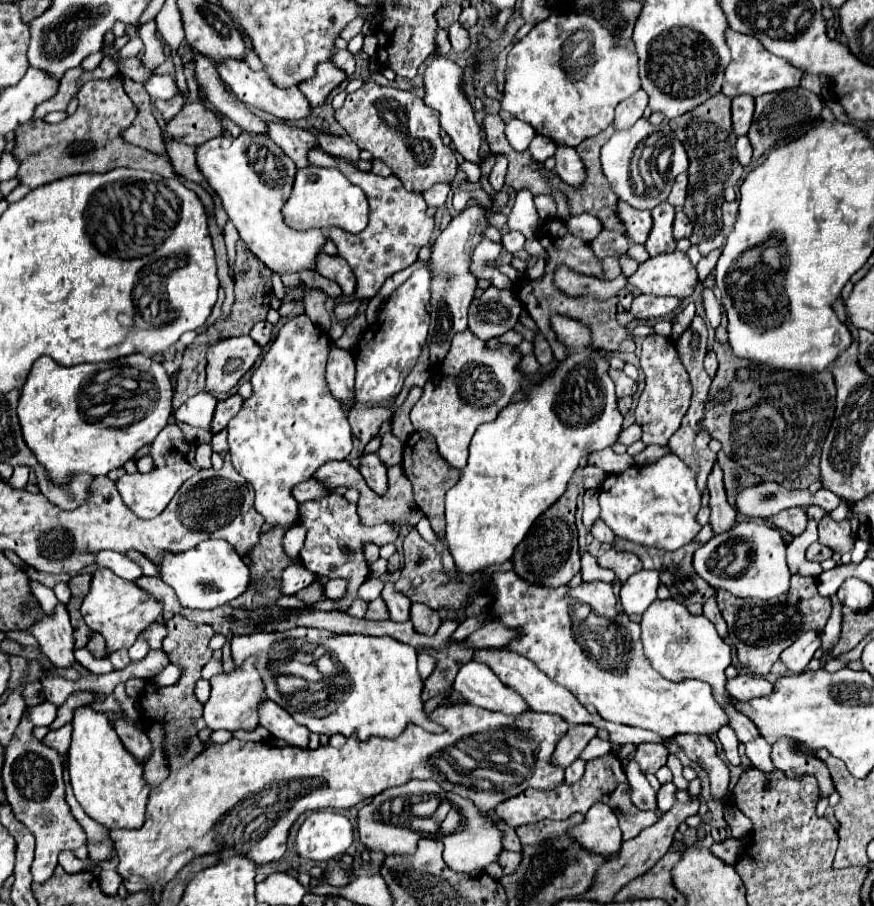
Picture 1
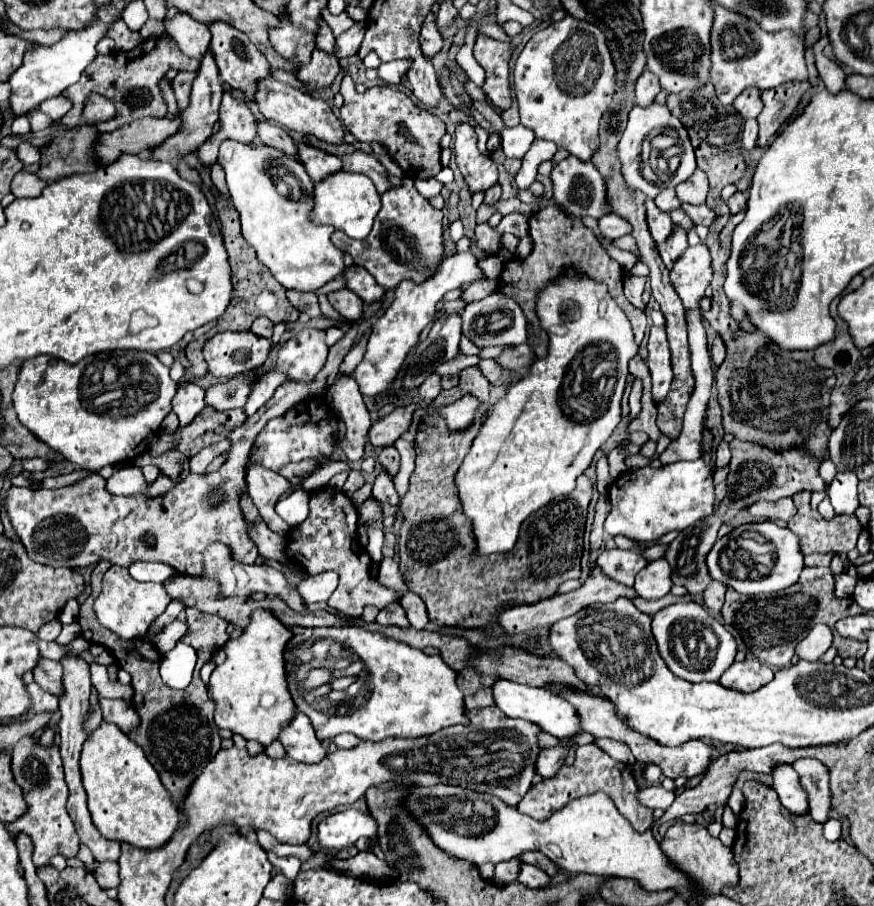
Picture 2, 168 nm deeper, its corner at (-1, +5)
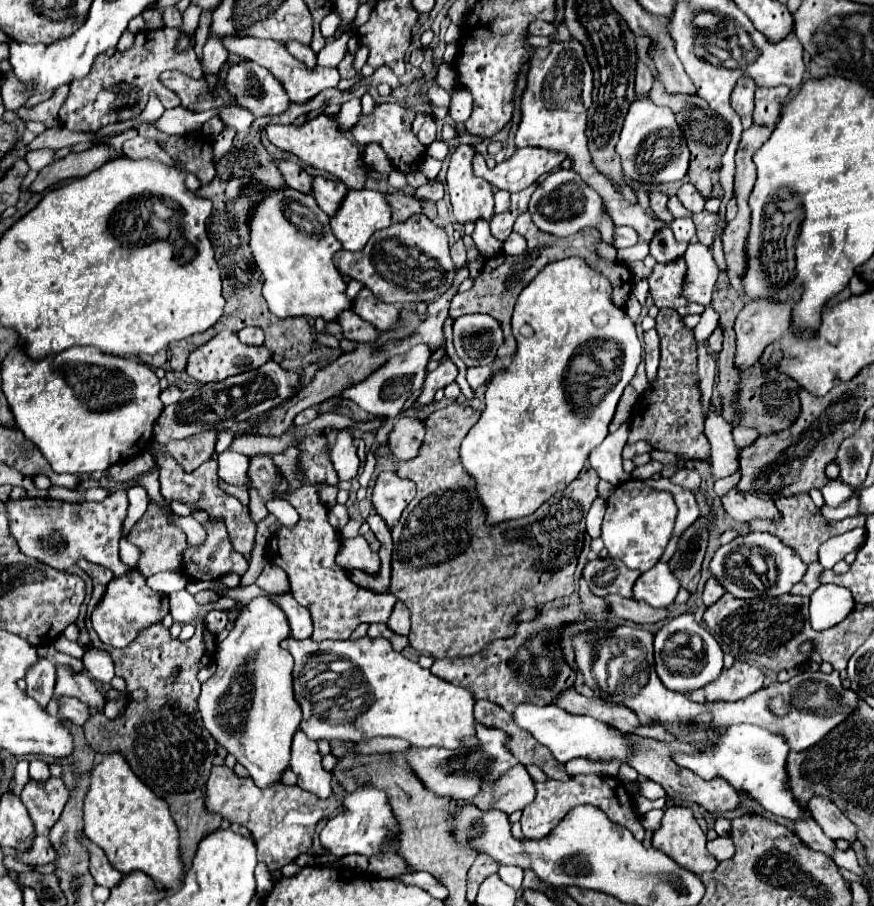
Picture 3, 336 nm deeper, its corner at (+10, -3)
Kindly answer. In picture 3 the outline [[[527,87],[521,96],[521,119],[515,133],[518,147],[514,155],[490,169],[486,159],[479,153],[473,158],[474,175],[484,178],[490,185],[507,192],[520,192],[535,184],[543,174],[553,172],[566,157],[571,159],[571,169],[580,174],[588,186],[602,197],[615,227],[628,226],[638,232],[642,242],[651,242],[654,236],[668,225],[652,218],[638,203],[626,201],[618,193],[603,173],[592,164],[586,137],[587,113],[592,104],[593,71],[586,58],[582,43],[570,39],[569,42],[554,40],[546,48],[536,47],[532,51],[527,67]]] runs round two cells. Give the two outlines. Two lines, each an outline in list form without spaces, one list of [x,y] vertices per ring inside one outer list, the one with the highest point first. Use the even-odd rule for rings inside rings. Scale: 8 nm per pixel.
[[[570,39],[569,42],[554,40],[546,48],[534,48],[527,67],[527,77],[527,87],[521,96],[522,116],[514,138],[516,146],[566,154],[572,161],[571,169],[578,172],[582,180],[602,197],[603,205],[607,207],[615,227],[634,228],[642,242],[651,242],[656,233],[668,225],[657,217],[649,216],[640,204],[626,201],[621,192],[616,192],[613,184],[592,164],[586,123],[592,104],[593,71],[582,43],[575,39]]]
[[[534,147],[517,148],[514,155],[490,169],[479,153],[473,158],[474,175],[490,185],[507,192],[520,192],[535,184],[543,174],[553,172],[567,157],[563,152],[538,150]]]

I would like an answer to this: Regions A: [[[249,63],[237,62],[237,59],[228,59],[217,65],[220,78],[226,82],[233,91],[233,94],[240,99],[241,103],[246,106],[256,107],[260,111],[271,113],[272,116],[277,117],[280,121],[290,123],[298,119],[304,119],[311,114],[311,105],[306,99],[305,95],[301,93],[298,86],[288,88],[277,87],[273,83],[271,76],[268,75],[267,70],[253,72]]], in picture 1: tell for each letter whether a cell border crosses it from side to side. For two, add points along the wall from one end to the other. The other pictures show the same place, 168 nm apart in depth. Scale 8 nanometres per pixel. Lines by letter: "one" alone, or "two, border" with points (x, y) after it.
A: one

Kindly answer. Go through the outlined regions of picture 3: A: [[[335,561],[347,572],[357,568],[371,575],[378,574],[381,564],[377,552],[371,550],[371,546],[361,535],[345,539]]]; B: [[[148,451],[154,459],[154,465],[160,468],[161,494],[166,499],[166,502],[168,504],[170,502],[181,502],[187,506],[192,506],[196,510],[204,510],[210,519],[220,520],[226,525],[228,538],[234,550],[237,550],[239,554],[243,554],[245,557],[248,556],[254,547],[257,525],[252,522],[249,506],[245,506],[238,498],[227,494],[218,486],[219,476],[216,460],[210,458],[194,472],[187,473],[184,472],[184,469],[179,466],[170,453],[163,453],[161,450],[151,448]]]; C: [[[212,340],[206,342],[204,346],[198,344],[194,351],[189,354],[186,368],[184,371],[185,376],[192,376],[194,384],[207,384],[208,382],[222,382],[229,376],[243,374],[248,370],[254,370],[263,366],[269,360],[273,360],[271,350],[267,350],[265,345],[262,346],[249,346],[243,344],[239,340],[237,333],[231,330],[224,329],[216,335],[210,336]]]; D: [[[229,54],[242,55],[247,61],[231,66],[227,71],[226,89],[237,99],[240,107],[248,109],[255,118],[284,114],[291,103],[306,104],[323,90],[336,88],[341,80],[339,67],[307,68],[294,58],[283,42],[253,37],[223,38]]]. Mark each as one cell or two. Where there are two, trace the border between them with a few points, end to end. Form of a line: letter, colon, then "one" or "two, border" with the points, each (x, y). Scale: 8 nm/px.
A: one
B: one
C: one
D: two, border (247, 61), (251, 60), (265, 67), (281, 83), (291, 102)

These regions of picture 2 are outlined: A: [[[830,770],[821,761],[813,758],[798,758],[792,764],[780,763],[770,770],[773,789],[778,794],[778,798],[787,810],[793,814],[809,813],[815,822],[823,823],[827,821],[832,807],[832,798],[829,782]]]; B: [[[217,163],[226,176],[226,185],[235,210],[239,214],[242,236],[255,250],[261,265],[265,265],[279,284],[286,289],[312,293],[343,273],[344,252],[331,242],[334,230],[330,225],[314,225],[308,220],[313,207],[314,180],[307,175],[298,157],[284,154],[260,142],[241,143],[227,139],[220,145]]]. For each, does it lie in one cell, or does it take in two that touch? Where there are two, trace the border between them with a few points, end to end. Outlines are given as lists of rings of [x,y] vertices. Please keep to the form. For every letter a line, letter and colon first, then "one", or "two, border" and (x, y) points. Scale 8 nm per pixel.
A: two, border (792, 764), (791, 767), (796, 772), (798, 781), (805, 791), (808, 812)
B: one

